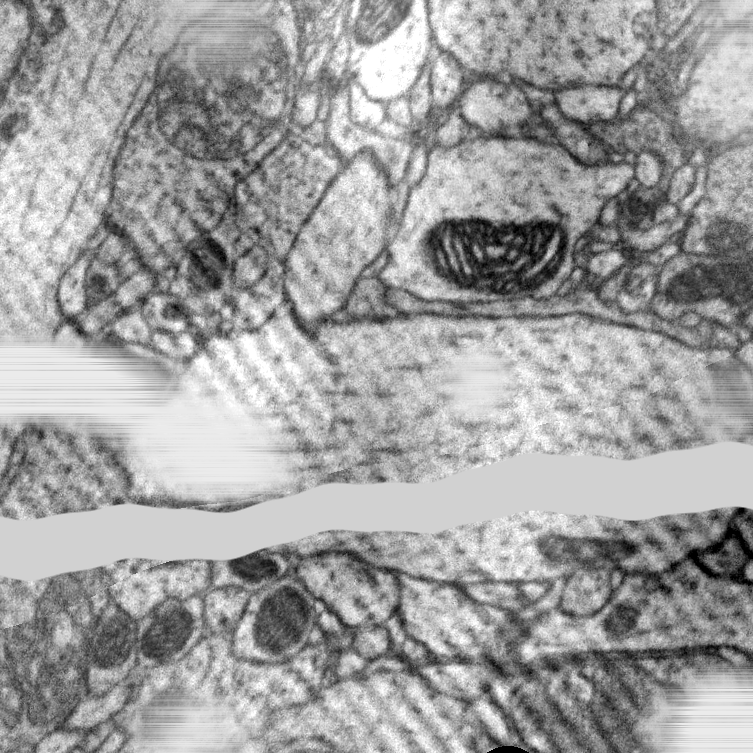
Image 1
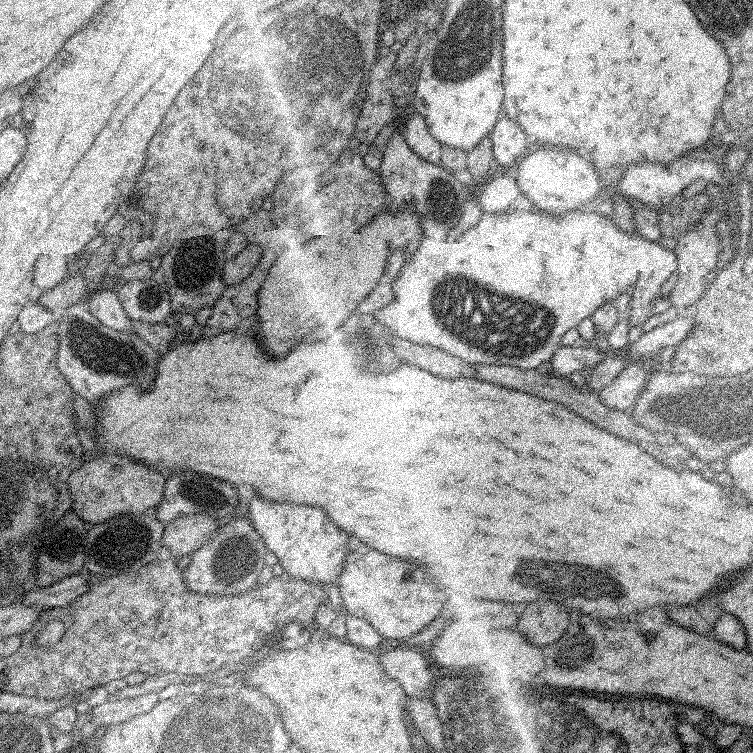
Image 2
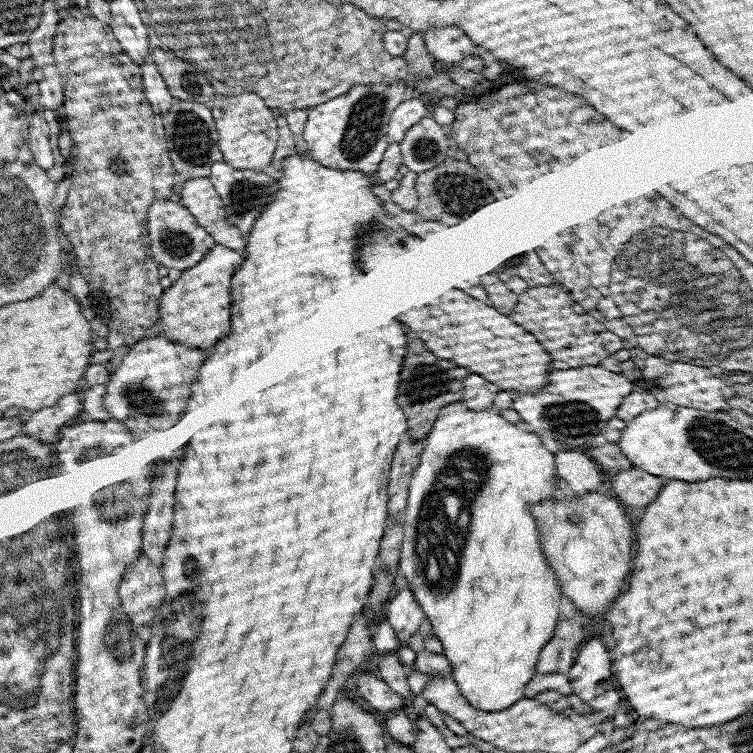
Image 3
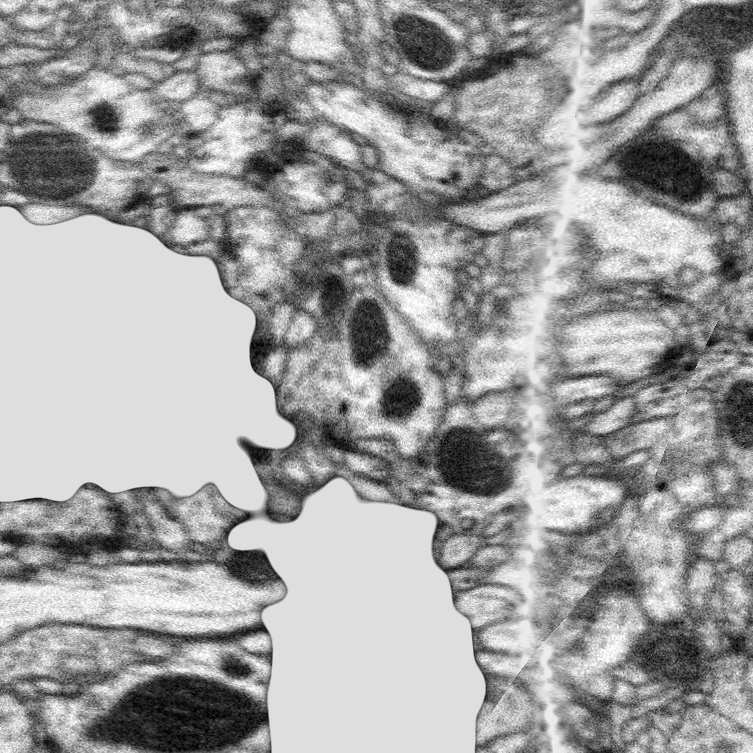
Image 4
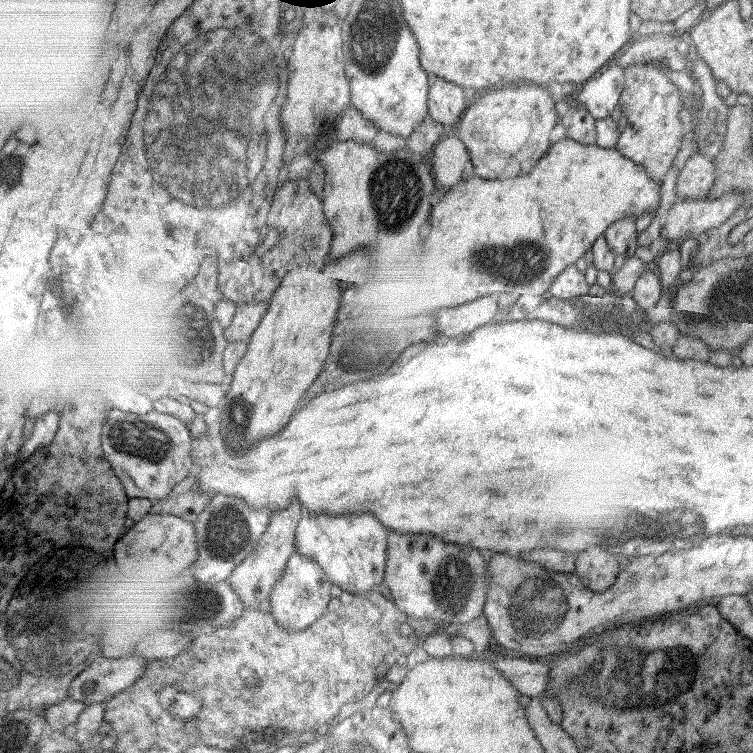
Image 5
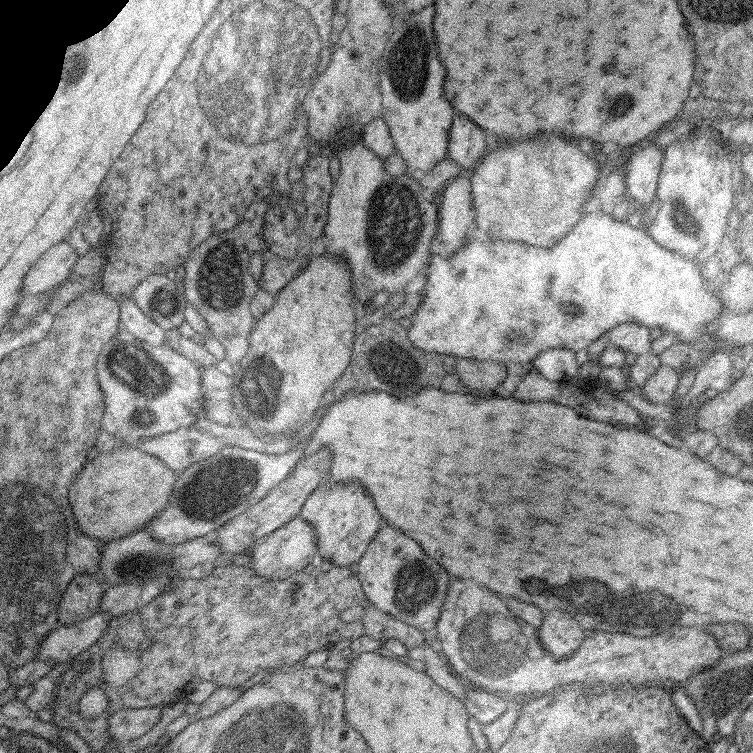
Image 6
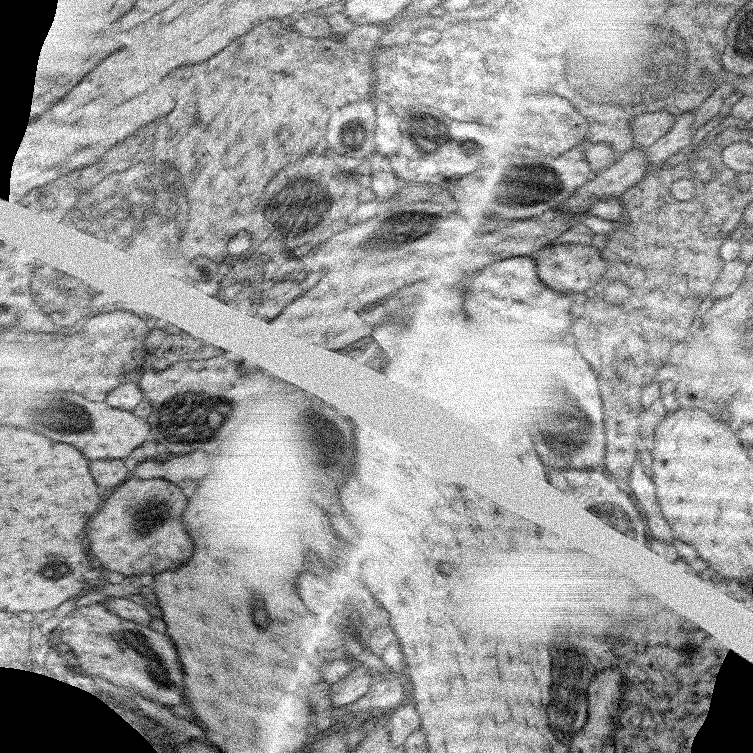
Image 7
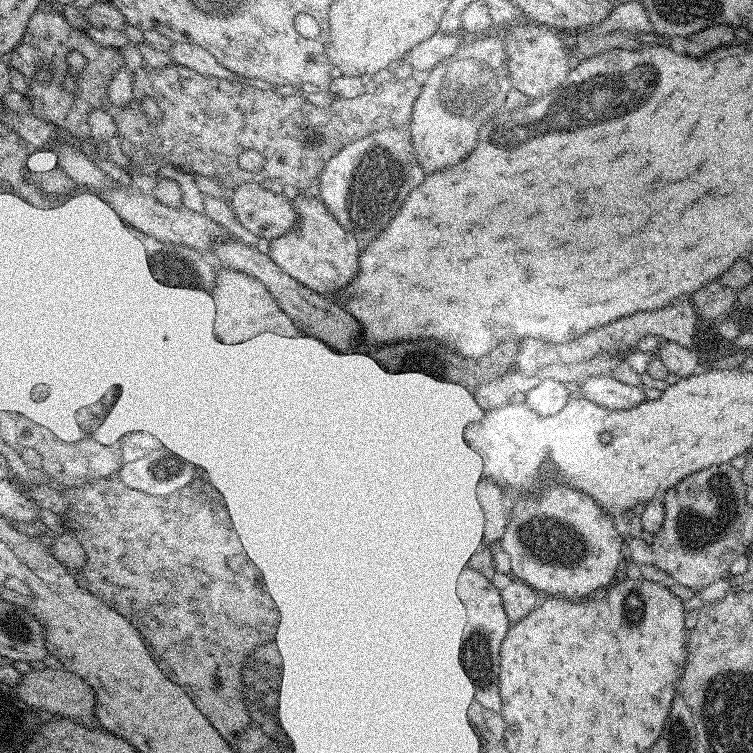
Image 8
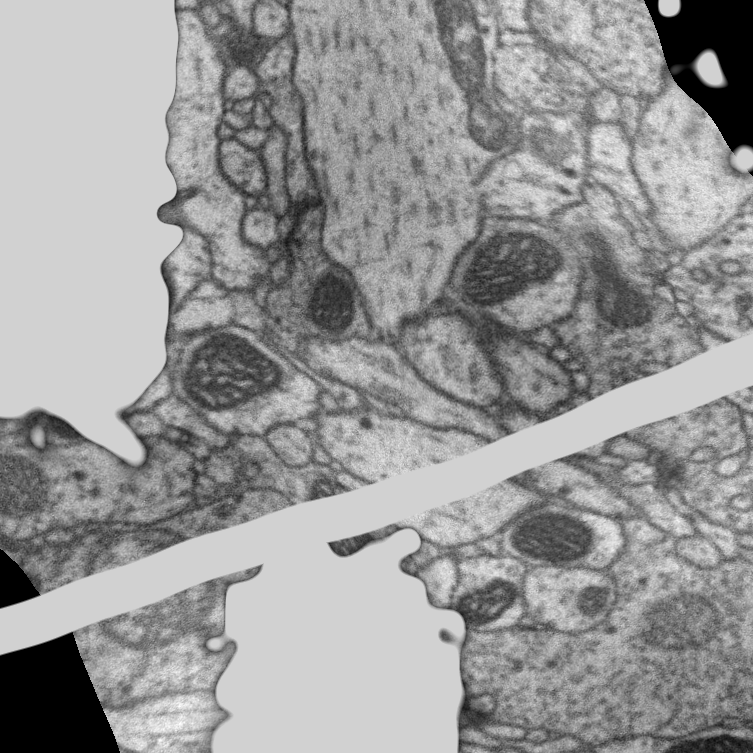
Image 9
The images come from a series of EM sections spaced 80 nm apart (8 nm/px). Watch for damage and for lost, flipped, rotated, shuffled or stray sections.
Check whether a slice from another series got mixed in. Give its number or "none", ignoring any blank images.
4

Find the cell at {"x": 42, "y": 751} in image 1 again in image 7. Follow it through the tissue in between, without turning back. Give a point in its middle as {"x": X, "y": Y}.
{"x": 681, "y": 135}

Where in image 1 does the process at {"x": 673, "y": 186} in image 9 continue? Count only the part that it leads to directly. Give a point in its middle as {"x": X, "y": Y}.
{"x": 410, "y": 736}

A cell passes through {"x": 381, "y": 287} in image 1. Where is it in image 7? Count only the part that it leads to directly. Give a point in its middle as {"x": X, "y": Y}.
{"x": 310, "y": 424}

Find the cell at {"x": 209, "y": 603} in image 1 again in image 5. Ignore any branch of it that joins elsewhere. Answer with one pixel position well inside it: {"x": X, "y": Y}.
{"x": 252, "y": 581}

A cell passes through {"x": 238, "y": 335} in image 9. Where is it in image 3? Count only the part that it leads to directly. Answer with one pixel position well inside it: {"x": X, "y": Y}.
{"x": 579, "y": 397}

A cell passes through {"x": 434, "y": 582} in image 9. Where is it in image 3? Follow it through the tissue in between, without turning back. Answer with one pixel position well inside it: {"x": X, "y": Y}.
{"x": 405, "y": 115}

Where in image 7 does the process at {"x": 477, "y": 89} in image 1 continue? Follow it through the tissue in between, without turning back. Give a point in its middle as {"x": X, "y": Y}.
{"x": 140, "y": 529}

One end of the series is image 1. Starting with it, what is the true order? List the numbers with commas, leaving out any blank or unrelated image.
1, 2, 3, 5, 6, 7, 8, 9

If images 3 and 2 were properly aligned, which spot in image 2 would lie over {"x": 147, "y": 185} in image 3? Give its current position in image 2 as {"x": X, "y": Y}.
{"x": 179, "y": 590}

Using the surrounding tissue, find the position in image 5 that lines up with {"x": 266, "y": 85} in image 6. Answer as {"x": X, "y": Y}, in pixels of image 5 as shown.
{"x": 222, "y": 130}

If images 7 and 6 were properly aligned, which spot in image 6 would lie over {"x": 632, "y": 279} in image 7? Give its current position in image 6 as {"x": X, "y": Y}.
{"x": 273, "y": 600}

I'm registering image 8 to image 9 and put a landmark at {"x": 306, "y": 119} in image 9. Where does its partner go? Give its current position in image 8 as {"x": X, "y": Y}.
{"x": 612, "y": 316}

